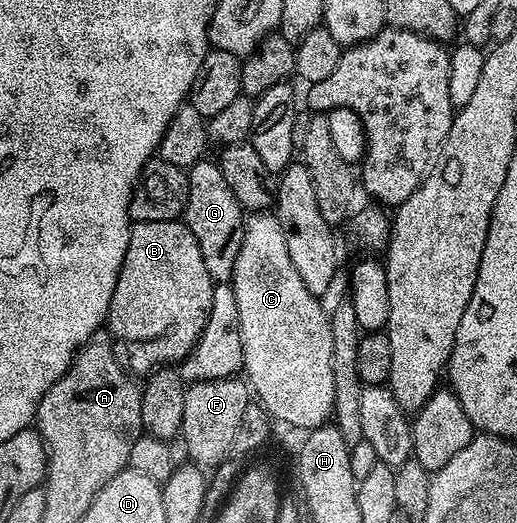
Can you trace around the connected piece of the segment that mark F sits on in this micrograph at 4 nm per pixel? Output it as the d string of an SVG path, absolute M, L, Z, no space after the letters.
M242 376L222 377L216 381L196 381L187 385L185 419L182 436L188 458L204 471L225 462L231 456L233 439L245 416L246 407L252 404L253 393Z

